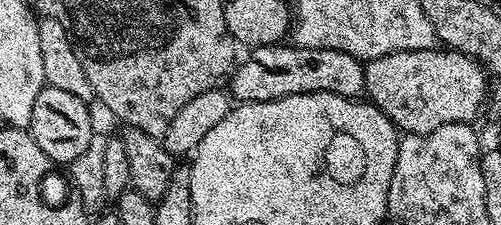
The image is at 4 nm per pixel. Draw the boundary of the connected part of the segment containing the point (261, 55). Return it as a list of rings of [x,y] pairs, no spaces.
[[[292,43],[258,45],[254,61],[245,61],[236,66],[233,77],[232,96],[238,102],[274,101],[287,95],[300,93],[339,93],[353,97],[365,88],[365,71],[362,62],[343,51],[330,49],[303,49]]]

